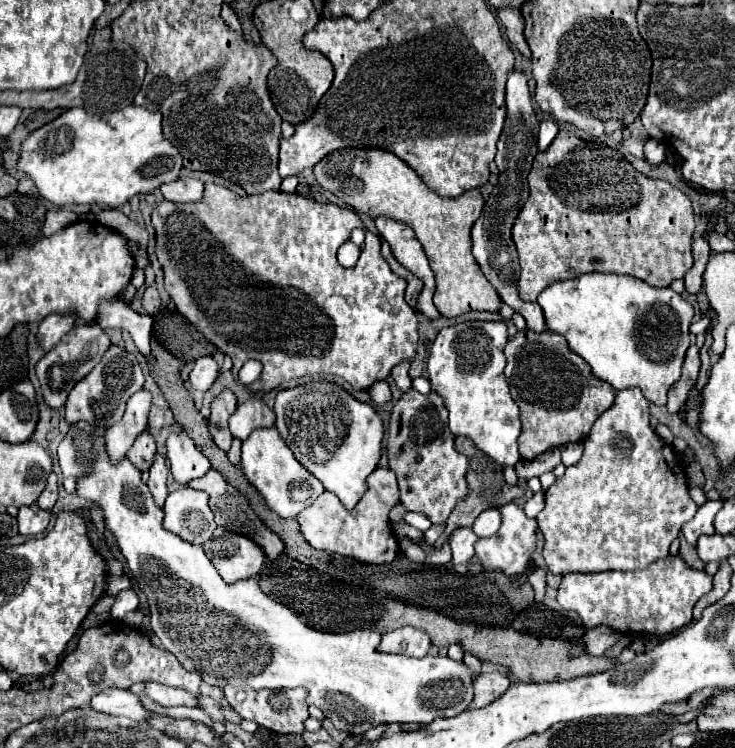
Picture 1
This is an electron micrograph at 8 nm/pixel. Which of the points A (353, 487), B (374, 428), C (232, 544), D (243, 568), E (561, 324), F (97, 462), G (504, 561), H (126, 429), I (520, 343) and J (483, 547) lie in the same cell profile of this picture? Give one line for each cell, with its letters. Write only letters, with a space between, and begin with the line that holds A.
A B
C D
E
F
G J
H
I

